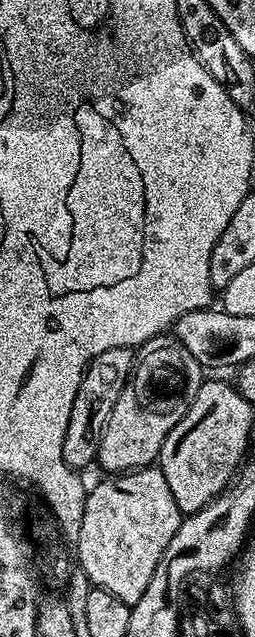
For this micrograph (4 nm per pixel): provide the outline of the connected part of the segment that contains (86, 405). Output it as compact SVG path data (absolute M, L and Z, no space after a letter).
M131 347L107 349L99 357L89 363L83 373L83 381L79 385L79 393L75 393L75 405L71 405L71 421L67 421L67 437L63 437L63 461L69 467L82 469L92 464L97 457L99 441L111 417L111 409L115 409L115 401L119 401L119 393L123 393L125 382L133 374L135 351Z

